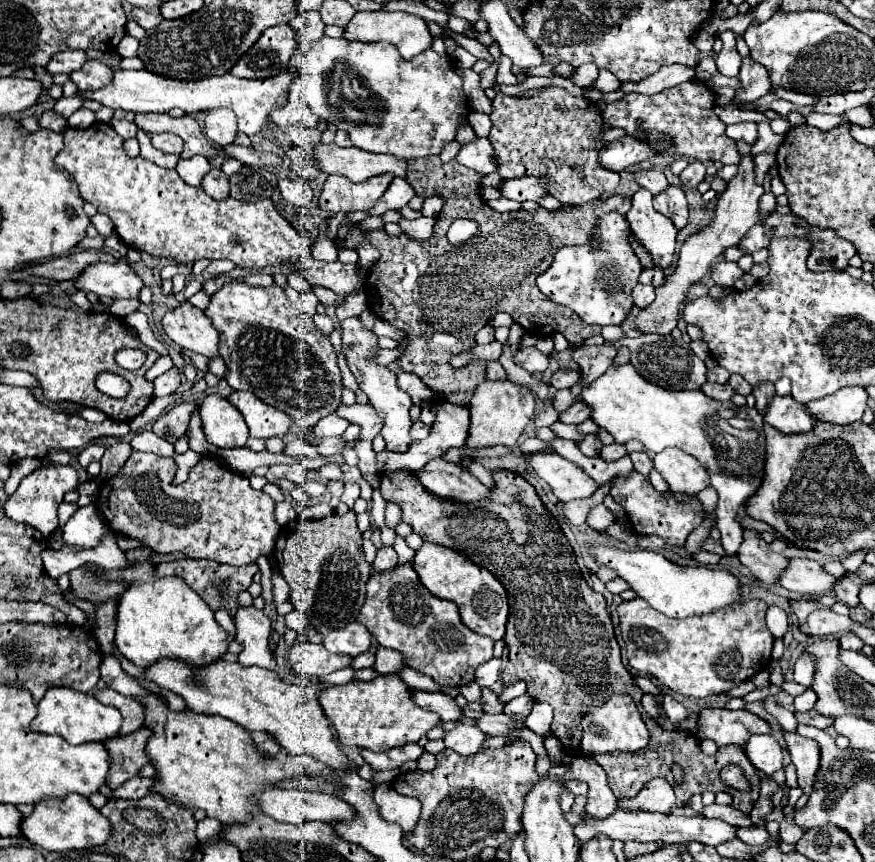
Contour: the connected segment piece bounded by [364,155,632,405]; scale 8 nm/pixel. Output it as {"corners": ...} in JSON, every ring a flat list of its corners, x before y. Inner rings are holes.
{"corners":[[438,155,410,159,406,181,414,187,416,195,420,195,424,199,434,197,434,195,444,199,444,207,442,207,440,215,436,217,432,237,424,239,424,241,414,241,406,233,400,233,398,237,390,237,384,229,378,229,378,231,372,231,370,235,366,235,370,239,370,243,380,251,380,259,370,269,370,277,366,277,364,293,368,295,368,307,380,319,406,331,406,341,402,343,404,355,398,359,400,369,416,373,438,395,438,399,458,403,458,405,468,405,476,387,484,381,486,371,484,371,484,363,470,363,462,369,454,369,448,365,448,359,462,351,472,349,476,345,474,343,476,331,482,329,492,319,492,315,506,311,520,327,526,329,526,333,530,333,534,337,550,337,552,333,562,333,574,347,582,345,584,339,600,333,598,325,582,323,582,319,578,315,574,315,574,311,570,311,568,307,562,307,562,305,554,303,550,297,546,297,538,289,536,277,540,273,544,273,546,267,550,267,550,263,554,259,554,251,558,251,560,247,590,243,592,235,594,235,594,245,596,245,598,243,596,223,602,217,602,213,620,211,622,215,626,215,630,211,630,201,632,201,632,197,612,195,608,199,596,199,596,201,584,203,584,205,564,205,556,211,518,209,518,211,510,211,510,213,496,213,480,197,480,177,482,175,478,175,476,171,470,171,468,167,462,167,454,159,448,163,442,163,438,159],[458,218,474,219,480,225,480,233,462,245,452,245,448,241,446,233,448,233,448,227,452,225,452,221]]}

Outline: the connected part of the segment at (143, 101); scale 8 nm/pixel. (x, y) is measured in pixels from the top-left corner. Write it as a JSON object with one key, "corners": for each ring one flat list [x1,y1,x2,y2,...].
{"corners":[[114,71,112,81,96,91,78,91,76,97,82,99,92,99,98,101,104,107,110,109,124,109,124,111,152,111,152,113,166,113,172,107,180,107,184,113,194,115,200,111,210,111,210,109,230,109,238,117,238,129,246,135,256,135,270,123,268,115,276,107,276,97,284,91,288,93,290,83,294,79,292,71,280,73,270,79,238,79,230,73,222,77,210,77,210,79,200,79,200,81,176,81,176,79,166,79,160,75,150,75,148,71]]}

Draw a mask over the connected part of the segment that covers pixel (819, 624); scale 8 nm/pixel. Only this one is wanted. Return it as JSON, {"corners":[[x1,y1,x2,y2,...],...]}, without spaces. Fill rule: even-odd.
{"corners":[[816,609,808,615,808,619,804,623,798,623,798,629,804,635,812,635,812,637,824,637,824,635,834,635,834,633,842,633,848,627,852,627,852,619,850,617,840,617,836,613,832,613,830,609]]}

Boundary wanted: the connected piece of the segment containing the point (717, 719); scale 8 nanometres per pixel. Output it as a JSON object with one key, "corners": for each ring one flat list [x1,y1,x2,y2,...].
{"corners":[[704,709,700,713,696,735,700,739,714,739,718,747,726,745,742,747,754,733,770,733,770,725,744,709,740,711]]}

